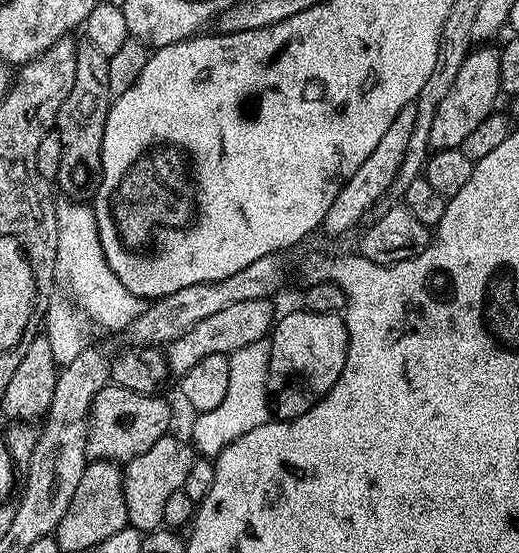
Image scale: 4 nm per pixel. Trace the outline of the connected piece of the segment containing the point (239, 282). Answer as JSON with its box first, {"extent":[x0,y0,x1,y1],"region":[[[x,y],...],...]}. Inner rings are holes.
{"extent":[130,254,284,347],"region":[[[281,254],[262,255],[262,259],[254,259],[250,267],[242,267],[230,279],[196,283],[194,287],[182,287],[182,291],[174,291],[165,297],[155,298],[138,319],[134,319],[130,335],[140,347],[166,347],[174,339],[186,335],[194,323],[202,323],[209,315],[215,315],[234,303],[246,303],[246,299],[268,299],[284,285],[284,273],[280,270]]]}

